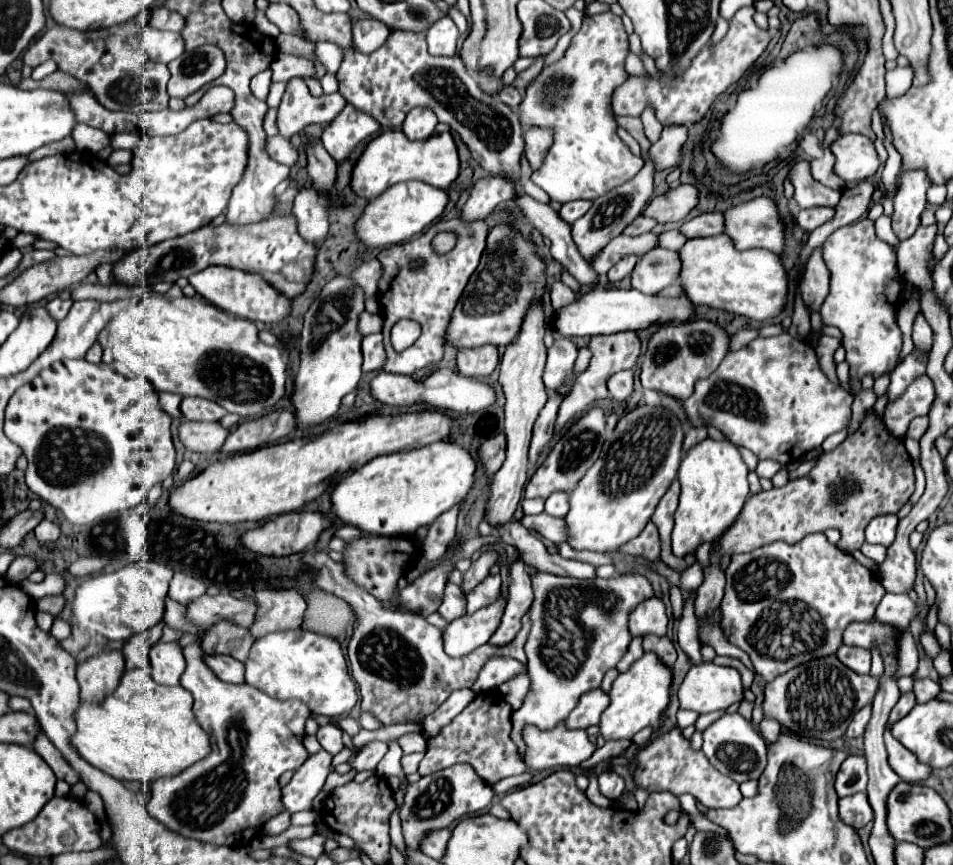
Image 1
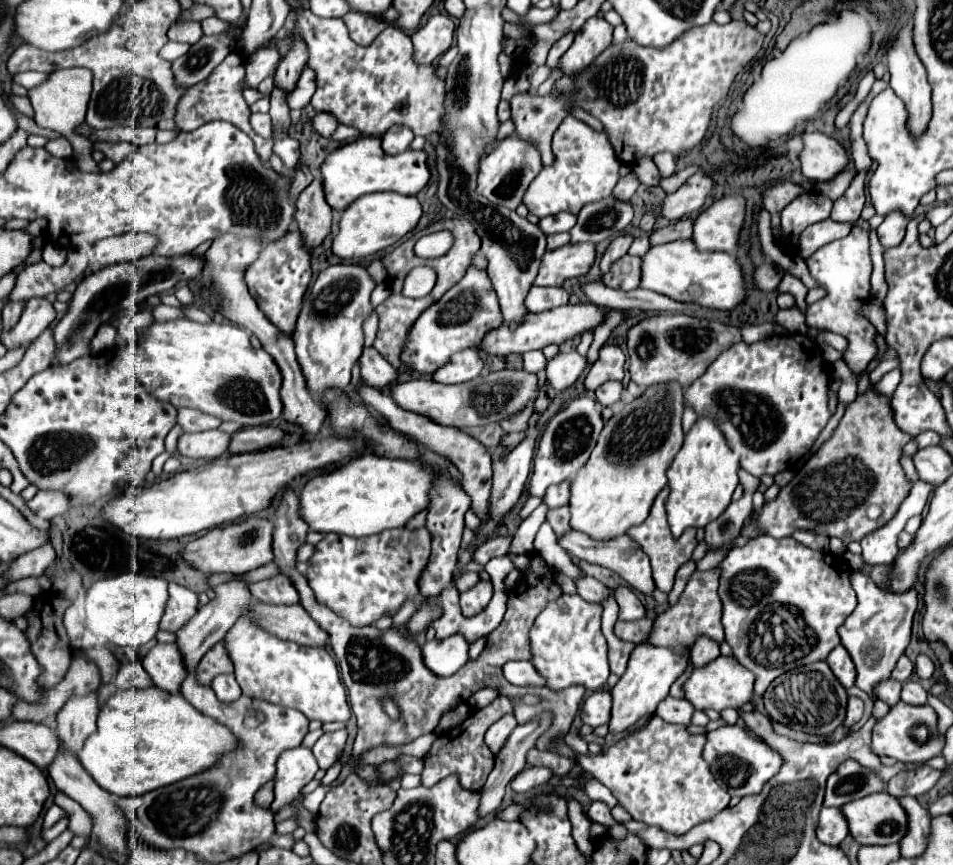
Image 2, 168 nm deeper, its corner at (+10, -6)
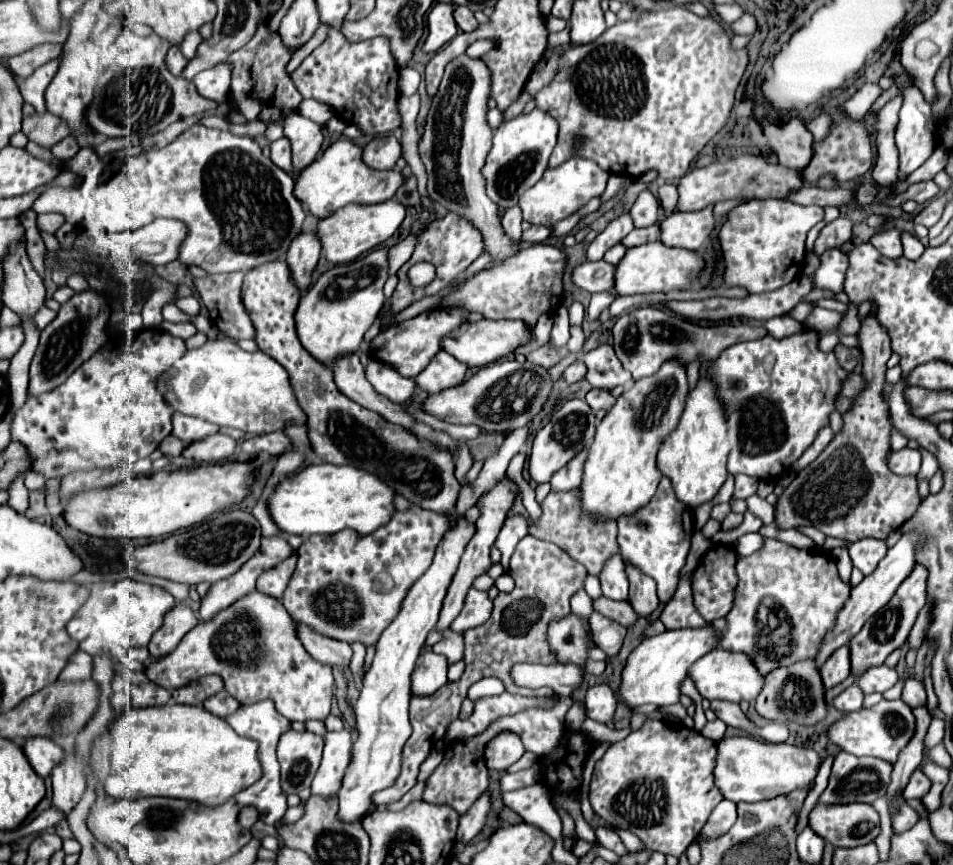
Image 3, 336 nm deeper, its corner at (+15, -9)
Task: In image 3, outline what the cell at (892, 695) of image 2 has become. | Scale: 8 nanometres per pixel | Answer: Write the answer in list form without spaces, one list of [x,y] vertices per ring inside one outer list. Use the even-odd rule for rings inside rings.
[[[881,664],[881,666],[873,666],[873,668],[865,670],[865,674],[861,674],[857,684],[863,690],[863,694],[871,694],[871,692],[881,692],[883,694],[885,690],[895,686],[897,678],[899,676],[897,676],[895,668],[889,668],[885,664]]]

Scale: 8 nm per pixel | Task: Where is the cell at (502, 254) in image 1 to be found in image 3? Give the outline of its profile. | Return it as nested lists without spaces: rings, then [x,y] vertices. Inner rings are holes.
[[[439,308],[439,310],[427,310],[427,312],[421,312],[419,316],[411,318],[411,320],[405,320],[401,322],[399,326],[397,324],[391,324],[387,326],[385,330],[381,330],[369,344],[369,354],[395,368],[401,376],[407,376],[407,378],[413,378],[417,376],[427,364],[429,360],[441,350],[441,338],[445,334],[449,334],[451,330],[455,330],[457,326],[461,326],[465,322],[465,316],[467,312],[465,310],[445,310],[445,308]]]

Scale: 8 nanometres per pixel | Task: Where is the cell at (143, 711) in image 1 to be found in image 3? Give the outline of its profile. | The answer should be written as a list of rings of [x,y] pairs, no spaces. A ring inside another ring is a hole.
[[[165,704],[151,708],[131,708],[123,718],[101,734],[93,744],[93,770],[99,786],[113,798],[139,800],[149,796],[181,798],[203,806],[221,806],[231,796],[249,788],[261,778],[261,762],[257,760],[257,742],[239,736],[223,718],[213,716],[203,706]]]

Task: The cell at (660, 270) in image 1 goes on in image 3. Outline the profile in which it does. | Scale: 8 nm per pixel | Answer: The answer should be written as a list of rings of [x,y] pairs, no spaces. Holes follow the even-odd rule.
[[[603,260],[599,262],[583,262],[581,266],[573,268],[571,282],[587,292],[605,292],[613,290],[613,274],[615,266]]]

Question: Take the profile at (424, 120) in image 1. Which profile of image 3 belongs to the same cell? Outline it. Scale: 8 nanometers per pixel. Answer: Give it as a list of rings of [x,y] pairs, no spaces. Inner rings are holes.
[[[393,134],[375,136],[363,146],[363,162],[375,170],[393,170],[401,158],[401,144]]]

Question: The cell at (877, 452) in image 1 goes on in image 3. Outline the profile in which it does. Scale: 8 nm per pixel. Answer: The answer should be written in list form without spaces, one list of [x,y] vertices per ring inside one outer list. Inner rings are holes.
[[[865,316],[859,330],[859,342],[863,352],[863,378],[869,382],[869,386],[859,398],[855,398],[851,412],[843,416],[845,428],[829,442],[815,462],[795,476],[795,480],[779,496],[775,508],[779,528],[813,526],[825,536],[847,542],[861,538],[885,540],[921,504],[917,478],[897,476],[887,468],[887,454],[891,450],[891,422],[887,414],[889,406],[883,400],[883,384],[887,372],[885,364],[891,356],[891,342],[887,330],[877,322],[877,316]]]

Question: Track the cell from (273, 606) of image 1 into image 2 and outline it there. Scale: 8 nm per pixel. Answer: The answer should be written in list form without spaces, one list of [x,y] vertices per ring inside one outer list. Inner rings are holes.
[[[274,575],[270,579],[248,585],[248,591],[254,599],[270,605],[294,605],[298,603],[298,593],[284,575]]]

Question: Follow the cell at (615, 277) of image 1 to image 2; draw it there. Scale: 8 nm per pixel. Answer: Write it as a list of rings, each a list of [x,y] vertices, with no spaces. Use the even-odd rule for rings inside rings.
[[[622,235],[622,237],[618,237],[618,239],[606,249],[606,253],[604,253],[602,259],[600,259],[600,273],[602,273],[602,275],[604,275],[604,271],[610,271],[610,267],[612,267],[614,261],[618,261],[622,255],[628,253],[630,243],[632,243],[632,237],[630,237],[630,235]]]

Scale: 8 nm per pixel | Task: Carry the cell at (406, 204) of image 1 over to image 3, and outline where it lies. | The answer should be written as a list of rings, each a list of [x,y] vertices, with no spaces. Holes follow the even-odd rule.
[[[387,200],[373,206],[363,204],[349,204],[337,212],[333,212],[329,218],[323,218],[317,222],[315,234],[321,242],[321,252],[331,264],[343,264],[355,260],[359,254],[383,244],[387,238],[395,234],[395,230],[401,226],[405,218],[405,208],[397,200]]]

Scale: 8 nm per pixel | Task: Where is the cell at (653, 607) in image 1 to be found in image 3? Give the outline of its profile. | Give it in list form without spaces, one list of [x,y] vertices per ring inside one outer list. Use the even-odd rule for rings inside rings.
[[[613,554],[605,562],[605,566],[599,574],[599,580],[601,580],[603,596],[607,596],[611,600],[627,600],[629,580],[627,580],[627,574],[625,574],[625,564],[623,564],[621,554]]]

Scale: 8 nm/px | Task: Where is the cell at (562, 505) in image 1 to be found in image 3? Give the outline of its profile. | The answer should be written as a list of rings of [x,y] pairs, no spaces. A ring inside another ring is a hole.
[[[581,450],[581,454],[573,456],[573,462],[569,462],[565,468],[561,468],[561,470],[557,470],[557,474],[553,474],[553,478],[551,478],[553,492],[573,490],[581,484],[581,474],[583,474],[587,454],[589,454],[587,450]]]

